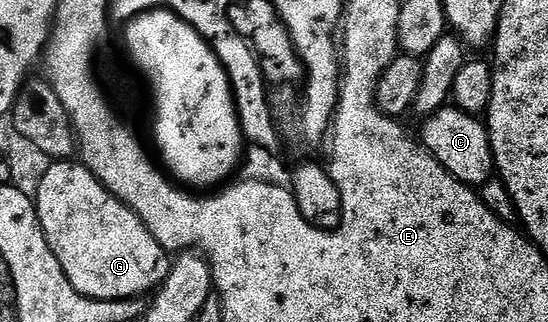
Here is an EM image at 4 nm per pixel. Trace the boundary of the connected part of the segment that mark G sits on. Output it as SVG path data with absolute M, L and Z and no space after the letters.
M53 162L34 202L46 241L80 294L90 299L135 299L155 292L164 282L170 266L169 252L154 241L140 218L79 162Z

